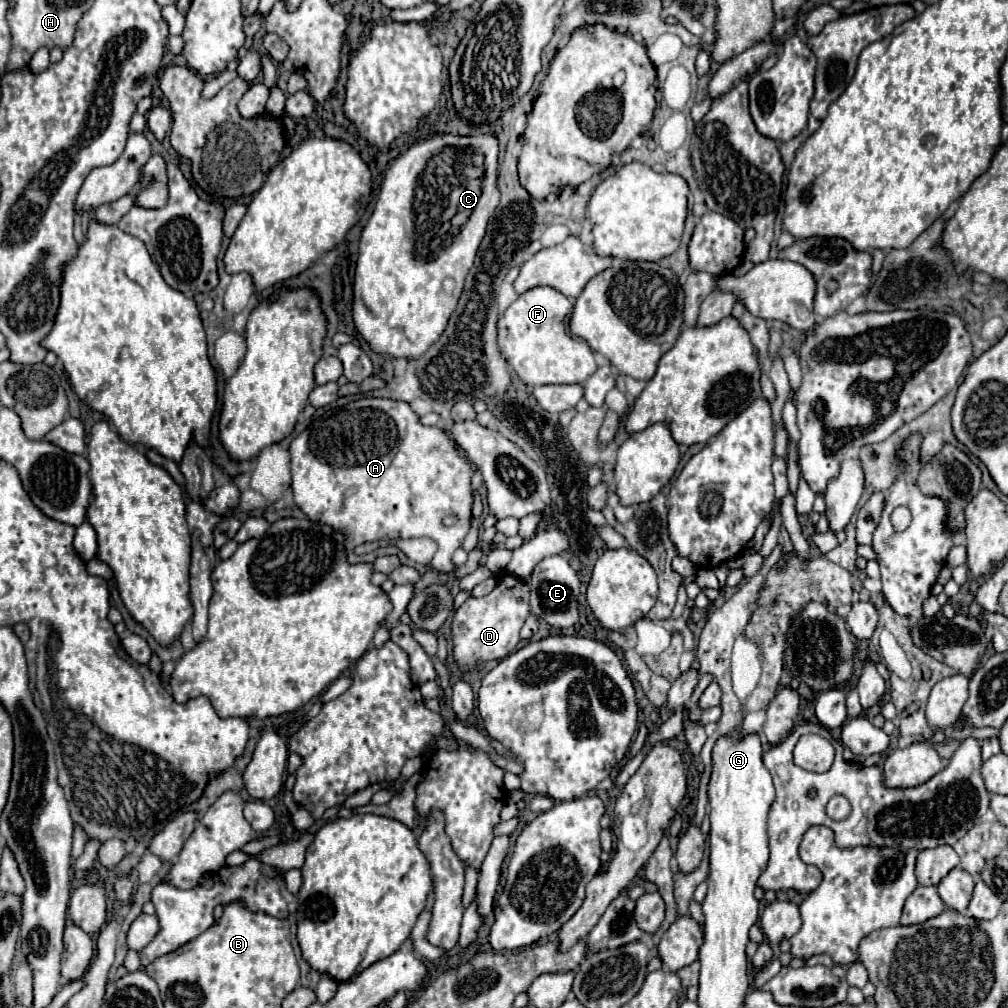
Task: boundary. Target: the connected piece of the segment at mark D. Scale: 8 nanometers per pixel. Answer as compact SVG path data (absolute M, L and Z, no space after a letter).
M502 572L494 590L482 598L468 598L454 613L451 624L453 655L463 673L472 672L488 660L502 660L512 654L520 642L520 628L530 614L530 584L508 572Z

